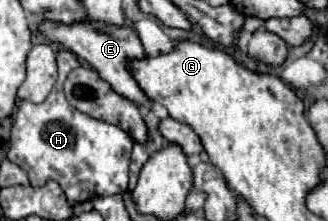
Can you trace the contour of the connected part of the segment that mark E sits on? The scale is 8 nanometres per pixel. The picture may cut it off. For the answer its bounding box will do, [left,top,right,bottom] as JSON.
[40,21,152,109]

